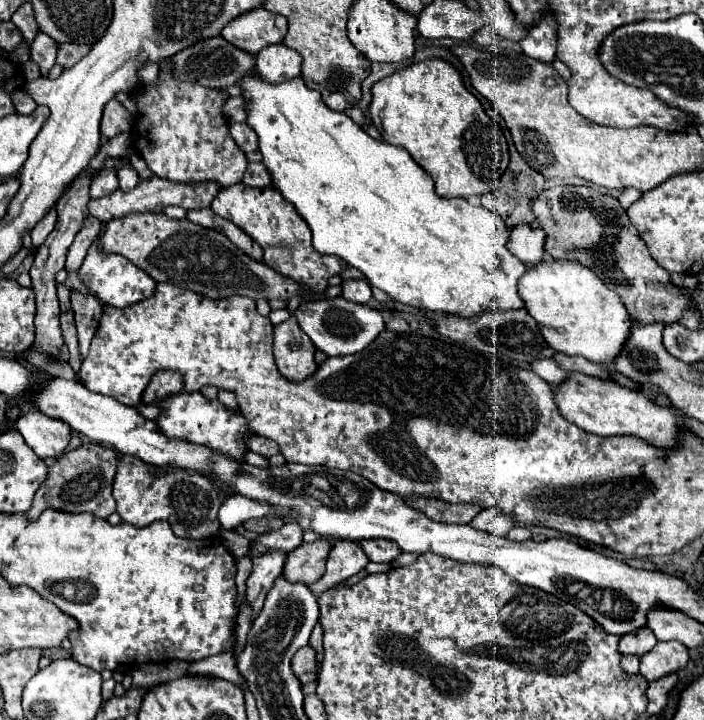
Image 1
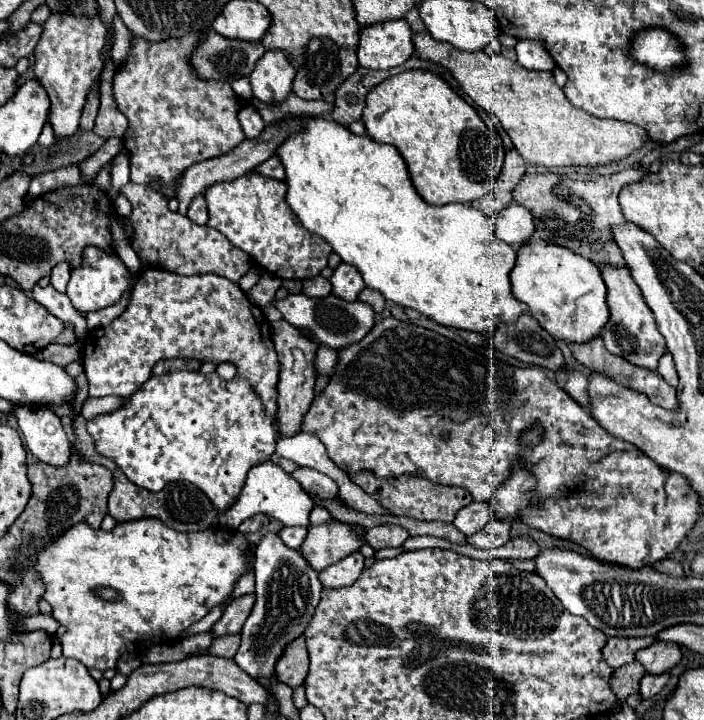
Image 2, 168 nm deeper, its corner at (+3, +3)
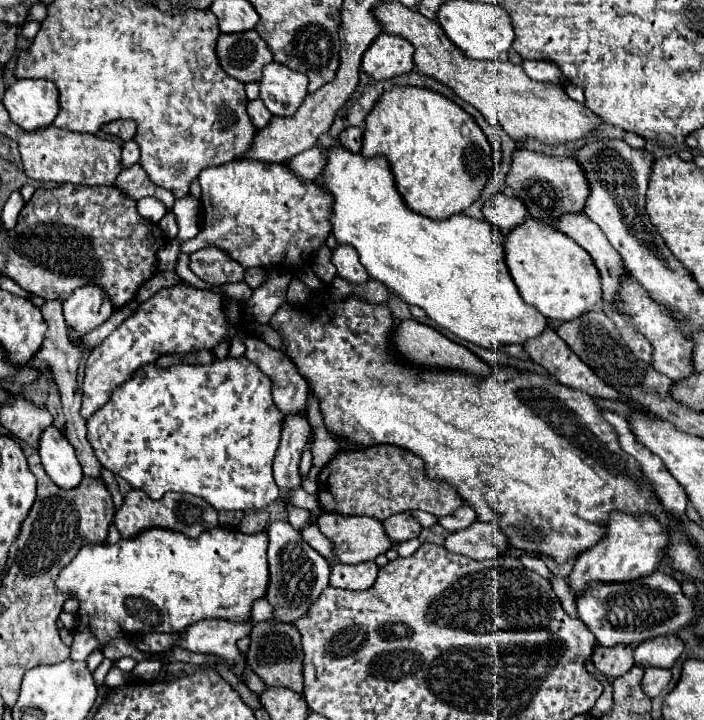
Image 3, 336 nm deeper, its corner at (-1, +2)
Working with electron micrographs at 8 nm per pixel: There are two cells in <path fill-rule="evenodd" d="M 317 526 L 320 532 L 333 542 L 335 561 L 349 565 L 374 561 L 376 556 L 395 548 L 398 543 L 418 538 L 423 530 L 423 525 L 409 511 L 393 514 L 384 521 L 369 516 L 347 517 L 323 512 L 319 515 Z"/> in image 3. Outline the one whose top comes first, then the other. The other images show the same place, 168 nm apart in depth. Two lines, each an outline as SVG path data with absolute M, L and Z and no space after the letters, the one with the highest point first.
M409 511L393 514L384 520L383 524L389 539L397 544L418 538L423 530L423 525Z
M323 512L319 515L317 526L320 532L333 542L335 561L343 564L355 565L361 562L374 561L376 556L395 548L397 543L386 534L383 521L369 516L340 516Z

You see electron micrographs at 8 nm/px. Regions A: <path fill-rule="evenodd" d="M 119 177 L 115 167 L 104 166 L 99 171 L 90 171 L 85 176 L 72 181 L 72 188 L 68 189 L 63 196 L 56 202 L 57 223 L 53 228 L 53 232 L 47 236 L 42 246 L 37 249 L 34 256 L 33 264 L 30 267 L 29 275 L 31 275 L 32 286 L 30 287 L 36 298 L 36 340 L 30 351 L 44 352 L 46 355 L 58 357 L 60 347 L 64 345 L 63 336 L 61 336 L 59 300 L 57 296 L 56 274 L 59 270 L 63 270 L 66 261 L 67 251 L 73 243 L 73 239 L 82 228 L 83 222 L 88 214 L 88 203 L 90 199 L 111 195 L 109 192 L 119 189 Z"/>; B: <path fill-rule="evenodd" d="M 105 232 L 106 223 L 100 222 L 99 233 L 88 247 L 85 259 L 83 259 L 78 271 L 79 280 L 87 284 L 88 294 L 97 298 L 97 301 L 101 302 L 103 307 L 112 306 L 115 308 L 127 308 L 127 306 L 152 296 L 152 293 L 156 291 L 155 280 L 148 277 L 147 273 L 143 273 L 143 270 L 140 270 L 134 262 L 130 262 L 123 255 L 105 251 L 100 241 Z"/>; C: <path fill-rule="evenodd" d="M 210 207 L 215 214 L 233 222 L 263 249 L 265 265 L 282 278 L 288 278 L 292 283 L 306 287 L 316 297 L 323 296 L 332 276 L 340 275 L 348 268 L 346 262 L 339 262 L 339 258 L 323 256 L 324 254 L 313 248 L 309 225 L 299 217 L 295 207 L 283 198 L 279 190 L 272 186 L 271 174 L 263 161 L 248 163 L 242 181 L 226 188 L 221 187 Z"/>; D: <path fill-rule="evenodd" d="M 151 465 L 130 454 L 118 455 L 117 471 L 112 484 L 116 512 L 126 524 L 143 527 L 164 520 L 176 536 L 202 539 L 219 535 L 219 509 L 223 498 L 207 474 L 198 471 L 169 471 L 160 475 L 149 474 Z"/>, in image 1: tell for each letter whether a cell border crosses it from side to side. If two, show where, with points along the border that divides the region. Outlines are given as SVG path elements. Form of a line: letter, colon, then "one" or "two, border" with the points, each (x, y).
A: two, border (97, 171), (88, 187), (90, 198)
B: one
C: two, border (241, 181), (246, 185), (256, 187), (271, 185)
D: one

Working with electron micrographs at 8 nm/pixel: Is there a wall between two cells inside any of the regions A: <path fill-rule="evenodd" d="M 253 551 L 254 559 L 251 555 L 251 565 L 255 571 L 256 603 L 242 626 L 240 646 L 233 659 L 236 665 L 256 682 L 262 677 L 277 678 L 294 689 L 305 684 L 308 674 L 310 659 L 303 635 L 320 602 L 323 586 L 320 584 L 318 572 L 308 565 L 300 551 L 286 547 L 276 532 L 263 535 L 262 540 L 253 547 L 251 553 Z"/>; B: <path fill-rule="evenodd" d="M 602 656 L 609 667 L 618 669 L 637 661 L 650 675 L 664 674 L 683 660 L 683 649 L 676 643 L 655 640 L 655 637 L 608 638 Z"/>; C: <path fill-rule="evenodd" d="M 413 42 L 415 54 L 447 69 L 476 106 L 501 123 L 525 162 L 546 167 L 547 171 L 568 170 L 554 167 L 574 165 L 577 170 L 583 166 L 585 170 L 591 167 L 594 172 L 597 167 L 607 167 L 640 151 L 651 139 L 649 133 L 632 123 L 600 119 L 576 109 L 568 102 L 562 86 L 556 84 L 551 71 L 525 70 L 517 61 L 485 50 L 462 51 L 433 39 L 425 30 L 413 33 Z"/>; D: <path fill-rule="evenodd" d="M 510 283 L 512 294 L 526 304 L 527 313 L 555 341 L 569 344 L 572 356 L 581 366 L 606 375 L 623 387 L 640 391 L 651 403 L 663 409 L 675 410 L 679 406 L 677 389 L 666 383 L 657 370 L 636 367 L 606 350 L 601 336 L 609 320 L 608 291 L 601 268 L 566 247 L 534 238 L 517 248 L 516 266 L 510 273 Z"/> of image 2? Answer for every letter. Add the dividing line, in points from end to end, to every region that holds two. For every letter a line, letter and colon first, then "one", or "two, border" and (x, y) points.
A: two, border (303, 636), (293, 639), (284, 648), (280, 658), (275, 663), (276, 677)
B: two, border (654, 639), (650, 644), (640, 648), (634, 654), (635, 660)
C: one
D: two, border (600, 337), (597, 336), (584, 343), (569, 344)

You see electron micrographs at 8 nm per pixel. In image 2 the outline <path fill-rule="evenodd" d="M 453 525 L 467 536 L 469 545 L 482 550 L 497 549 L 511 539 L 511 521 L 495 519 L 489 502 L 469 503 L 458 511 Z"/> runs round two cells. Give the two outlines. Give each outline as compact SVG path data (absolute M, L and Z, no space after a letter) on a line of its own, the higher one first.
M473 502L458 511L453 525L464 533L464 536L471 537L487 527L490 521L495 521L490 503Z
M495 519L495 521L490 521L490 524L484 527L482 531L474 534L474 536L467 537L467 541L469 545L482 550L494 550L510 541L510 528L511 521Z

